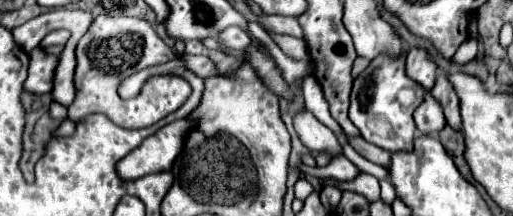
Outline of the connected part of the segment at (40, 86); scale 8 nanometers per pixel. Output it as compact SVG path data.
M41 47L33 49L25 89L33 91L33 93L49 93L53 89L55 67L57 67L55 65L55 55L43 51Z

